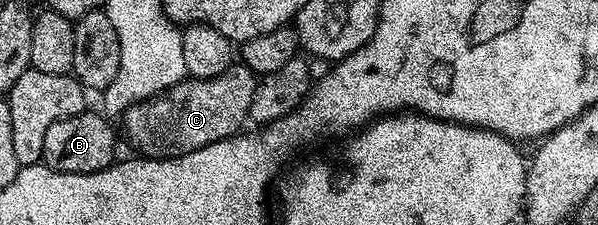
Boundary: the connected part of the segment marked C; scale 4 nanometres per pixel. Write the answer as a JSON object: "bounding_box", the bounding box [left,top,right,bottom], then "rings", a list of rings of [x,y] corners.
{"bounding_box":[121,61,257,159],"rings":[[[242,61],[232,62],[211,79],[185,78],[154,99],[134,103],[121,116],[123,131],[140,156],[149,159],[176,159],[205,145],[238,135],[248,122],[257,76]]]}

